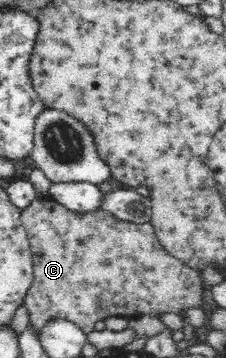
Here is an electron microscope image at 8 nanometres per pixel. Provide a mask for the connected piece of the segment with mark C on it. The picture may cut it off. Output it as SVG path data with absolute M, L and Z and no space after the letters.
M39 197L34 200L32 204L20 209L20 222L26 229L29 245L32 251L32 276L33 280L28 286L25 294L25 306L29 312L29 320L33 326L38 329L44 320L52 318L52 316L63 316L72 322L78 323L86 332L94 329L94 324L98 320L104 320L108 316L128 316L146 315L152 310L157 312L178 312L184 307L198 307L201 302L201 280L200 271L193 269L190 265L186 264L181 258L176 258L161 242L155 233L153 224L148 222L128 222L124 221L117 216L112 215L108 211L101 209L94 214L75 214L67 210L62 204L55 202L49 198Z

